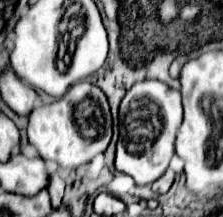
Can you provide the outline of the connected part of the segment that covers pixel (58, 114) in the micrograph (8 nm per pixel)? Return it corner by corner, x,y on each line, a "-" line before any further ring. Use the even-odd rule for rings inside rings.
77,82
63,98
39,106
29,114
27,134
29,142
47,162
55,162
67,170
91,162
97,154
103,154
111,142
111,112
105,94
91,82

